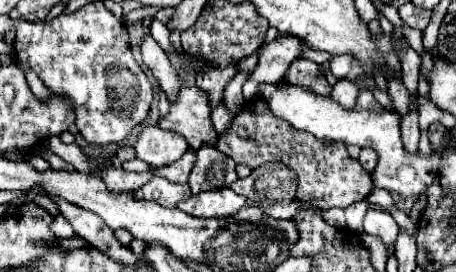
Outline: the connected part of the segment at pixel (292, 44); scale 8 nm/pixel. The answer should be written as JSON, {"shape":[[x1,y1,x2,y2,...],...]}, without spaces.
{"shape":[[284,35,268,45,262,45,262,49,258,53,258,65,256,65,252,77,244,83,244,97,250,99,256,95,258,81,264,81,264,83,280,81,286,75,290,63,294,59,298,59,302,55,302,51,306,51,306,49,308,49,308,45,300,37,292,37,292,35]]}

